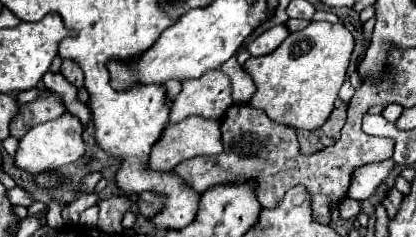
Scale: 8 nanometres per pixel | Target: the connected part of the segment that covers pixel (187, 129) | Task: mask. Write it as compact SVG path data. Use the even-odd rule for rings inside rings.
M191 116L189 120L183 120L179 124L171 124L163 130L161 138L151 148L147 164L151 170L169 170L169 168L175 168L183 160L189 160L195 156L215 156L221 150L223 150L223 146L221 146L219 120L205 120L205 118Z

